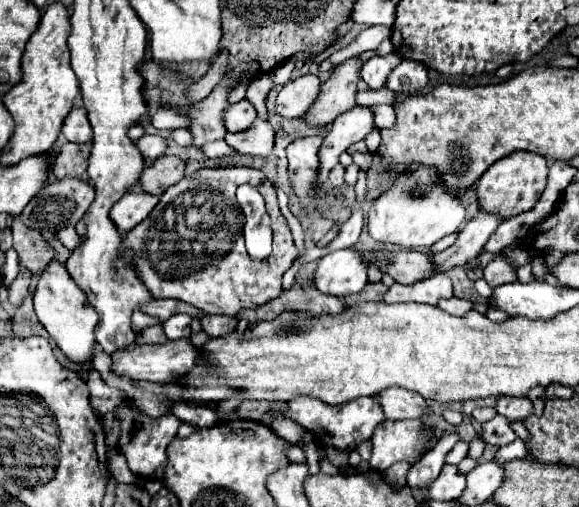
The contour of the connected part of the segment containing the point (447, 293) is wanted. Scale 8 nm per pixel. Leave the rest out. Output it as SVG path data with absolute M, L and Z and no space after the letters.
M435 274L427 280L415 282L411 286L405 284L393 284L383 296L381 302L419 302L436 306L439 300L451 298L453 296L453 286L451 280L443 274Z

